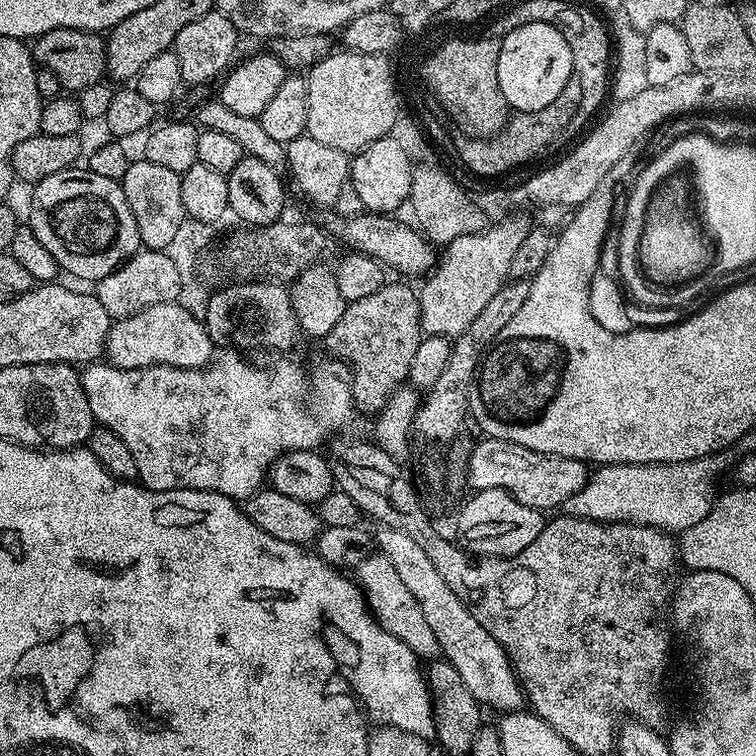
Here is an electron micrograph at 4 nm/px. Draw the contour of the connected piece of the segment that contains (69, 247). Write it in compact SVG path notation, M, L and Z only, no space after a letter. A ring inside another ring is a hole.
M73 166L62 170L58 174L50 174L50 178L41 180L39 184L31 189L32 213L26 216L27 227L32 233L54 254L57 265L64 268L72 276L80 280L97 282L103 276L120 268L125 261L142 248L138 226L134 222L134 214L126 202L124 185L121 181L102 178L102 174L89 172L87 167Z

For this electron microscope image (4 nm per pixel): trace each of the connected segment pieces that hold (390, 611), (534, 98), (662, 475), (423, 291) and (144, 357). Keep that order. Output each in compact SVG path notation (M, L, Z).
M369 554L355 569L355 579L364 591L364 599L368 601L368 611L376 618L376 622L394 638L406 642L410 650L414 650L421 658L436 658L441 655L438 642L434 638L434 630L426 626L426 618L422 618L422 610L416 605L414 594L406 588L406 582L398 576L398 570L390 566L390 558L379 554Z
M530 22L514 28L498 54L498 86L509 109L517 113L542 110L566 91L573 79L572 55L566 38L552 24Z
M725 450L681 464L606 464L597 467L588 481L562 505L563 515L582 516L609 524L645 524L669 534L679 534L702 522L712 509L712 479L733 467L733 453Z
M504 220L501 224L492 222L484 231L463 236L447 245L434 271L418 288L421 329L429 336L461 336L509 279L510 262L525 231L526 224L520 220Z
M180 302L151 305L143 308L141 312L117 320L108 331L108 347L106 356L118 368L149 368L165 364L175 368L206 368L214 359L214 341L208 329L204 327L203 319L196 316L188 308L183 308Z

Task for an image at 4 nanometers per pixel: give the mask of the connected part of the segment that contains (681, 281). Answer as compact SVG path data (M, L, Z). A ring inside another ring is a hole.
M677 174L652 195L640 239L640 266L653 285L683 286L695 281L714 260L714 248L694 211L689 181Z

